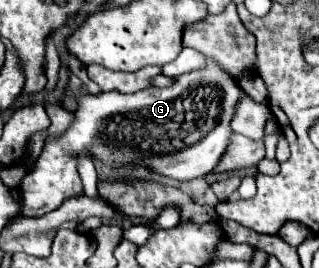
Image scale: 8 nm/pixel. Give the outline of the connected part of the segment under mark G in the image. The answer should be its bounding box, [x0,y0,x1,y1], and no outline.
[22,56,242,216]

